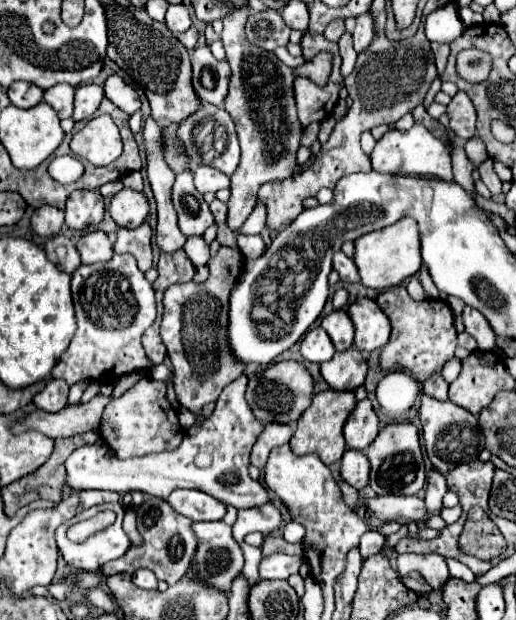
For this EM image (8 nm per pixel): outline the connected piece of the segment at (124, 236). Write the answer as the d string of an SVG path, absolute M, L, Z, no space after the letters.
M141 224L139 228L127 230L119 228L117 240L115 240L115 252L117 254L131 254L139 262L139 268L147 272L151 268L151 228L149 224Z

